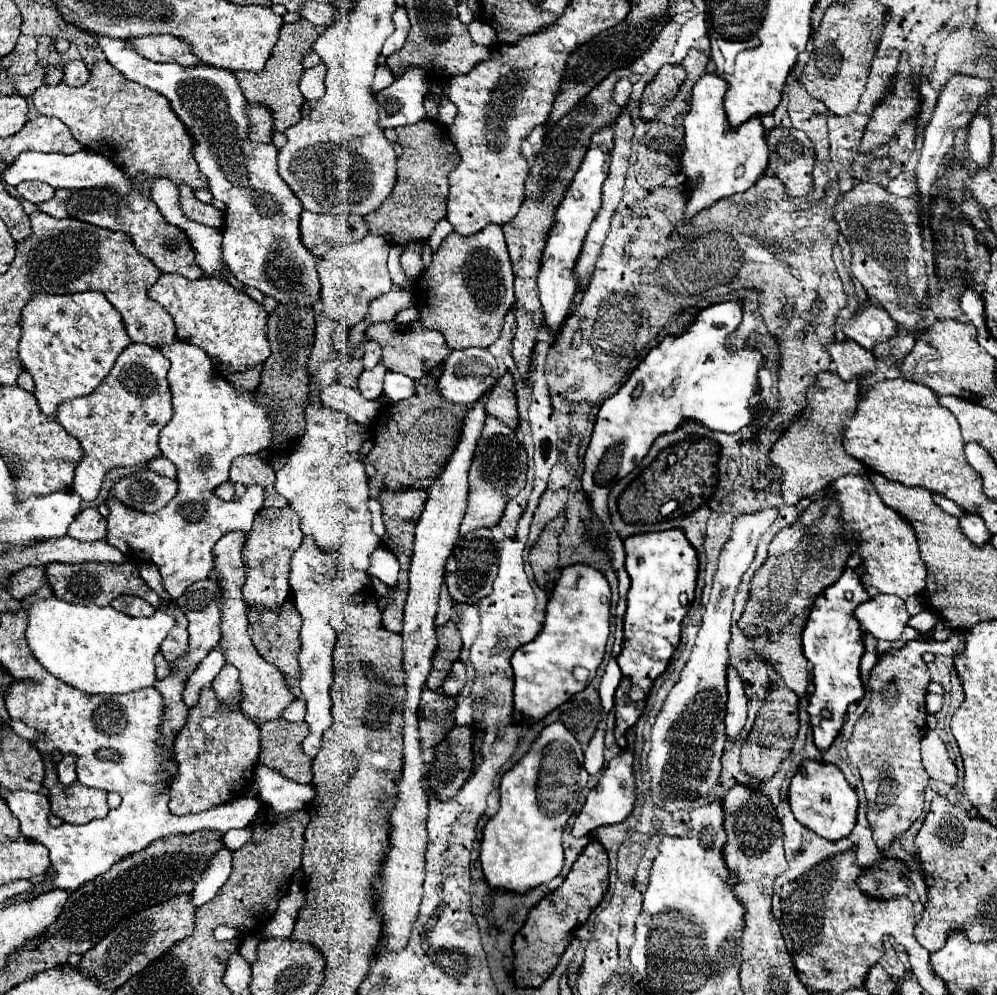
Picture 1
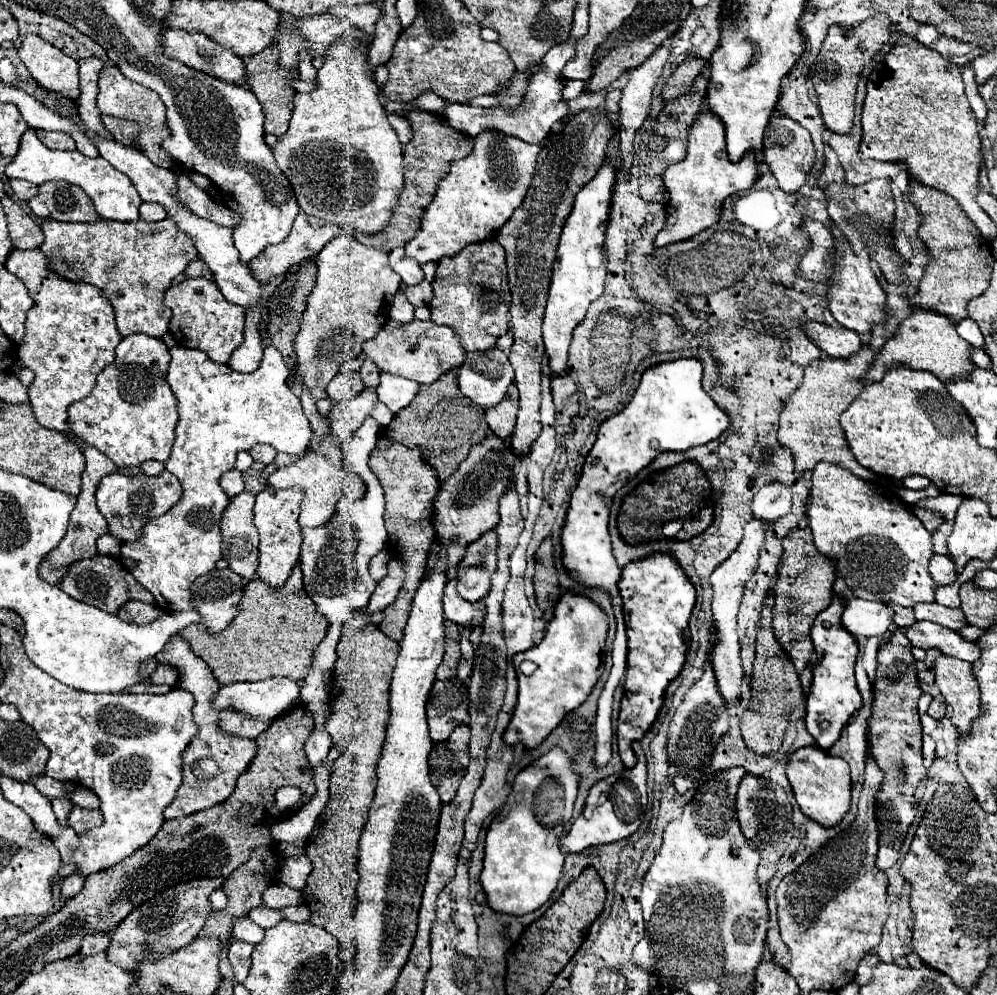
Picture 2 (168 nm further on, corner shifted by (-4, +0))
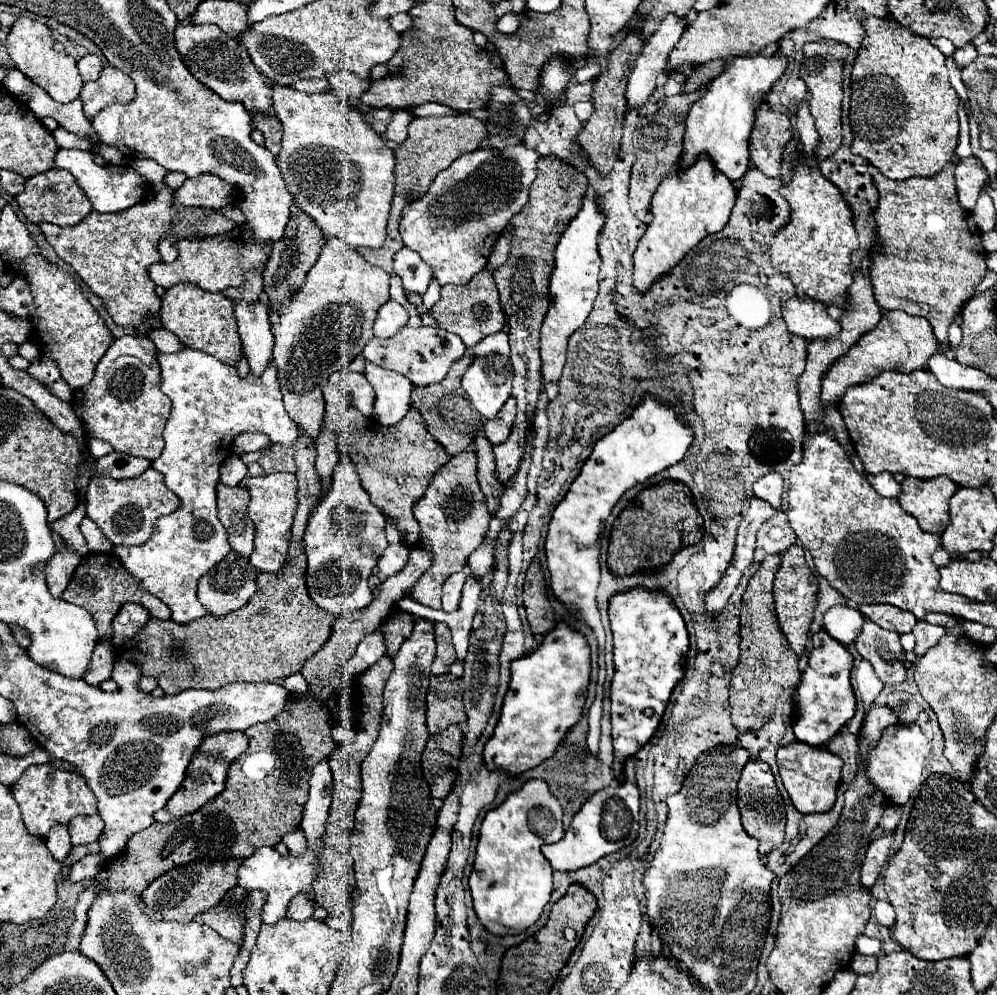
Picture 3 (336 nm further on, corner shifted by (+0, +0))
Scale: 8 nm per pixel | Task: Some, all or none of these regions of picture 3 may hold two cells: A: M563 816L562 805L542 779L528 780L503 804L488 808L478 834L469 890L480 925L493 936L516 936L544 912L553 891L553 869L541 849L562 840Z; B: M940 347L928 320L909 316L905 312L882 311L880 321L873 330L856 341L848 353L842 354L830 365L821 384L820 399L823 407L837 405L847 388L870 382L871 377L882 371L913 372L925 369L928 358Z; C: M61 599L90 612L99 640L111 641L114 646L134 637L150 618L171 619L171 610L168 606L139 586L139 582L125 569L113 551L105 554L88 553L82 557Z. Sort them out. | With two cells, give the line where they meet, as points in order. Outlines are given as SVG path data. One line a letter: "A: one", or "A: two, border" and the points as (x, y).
A: one
B: one
C: two, border (151, 617), (138, 603), (126, 602), (115, 613), (111, 621), (112, 641)

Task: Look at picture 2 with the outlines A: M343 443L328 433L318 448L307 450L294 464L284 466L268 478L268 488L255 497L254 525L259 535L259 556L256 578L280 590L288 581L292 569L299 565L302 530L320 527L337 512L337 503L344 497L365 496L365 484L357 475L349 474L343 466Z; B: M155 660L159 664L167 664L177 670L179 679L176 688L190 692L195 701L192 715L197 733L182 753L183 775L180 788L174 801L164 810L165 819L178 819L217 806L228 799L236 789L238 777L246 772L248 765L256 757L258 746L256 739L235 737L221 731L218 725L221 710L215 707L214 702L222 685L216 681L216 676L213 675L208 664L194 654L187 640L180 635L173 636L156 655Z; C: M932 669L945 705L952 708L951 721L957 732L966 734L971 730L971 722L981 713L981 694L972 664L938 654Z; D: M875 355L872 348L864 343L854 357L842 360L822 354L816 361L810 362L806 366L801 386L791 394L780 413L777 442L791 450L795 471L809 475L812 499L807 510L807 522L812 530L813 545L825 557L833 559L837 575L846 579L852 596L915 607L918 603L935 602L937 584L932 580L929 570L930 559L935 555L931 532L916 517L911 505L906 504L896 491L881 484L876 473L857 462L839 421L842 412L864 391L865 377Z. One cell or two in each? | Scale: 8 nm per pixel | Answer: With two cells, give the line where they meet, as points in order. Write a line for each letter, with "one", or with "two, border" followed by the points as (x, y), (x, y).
A: two, border (269, 485), (276, 488), (298, 485), (301, 488), (302, 498), (297, 523), (302, 529)
B: one
C: one
D: two, border (809, 475), (812, 468), (819, 461), (824, 460), (840, 464), (857, 477), (878, 481)

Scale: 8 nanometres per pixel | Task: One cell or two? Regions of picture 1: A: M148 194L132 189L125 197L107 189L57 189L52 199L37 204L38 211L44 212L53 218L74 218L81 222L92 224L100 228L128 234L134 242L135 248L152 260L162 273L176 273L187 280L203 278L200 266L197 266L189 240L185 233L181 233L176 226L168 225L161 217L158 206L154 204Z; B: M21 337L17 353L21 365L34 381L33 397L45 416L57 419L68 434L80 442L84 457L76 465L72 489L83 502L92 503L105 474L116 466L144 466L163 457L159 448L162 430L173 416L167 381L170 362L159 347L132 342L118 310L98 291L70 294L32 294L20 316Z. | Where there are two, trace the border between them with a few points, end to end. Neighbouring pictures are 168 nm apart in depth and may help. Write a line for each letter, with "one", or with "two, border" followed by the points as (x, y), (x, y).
A: one
B: two, border (131, 341), (117, 356), (101, 382), (90, 393), (64, 401), (56, 410), (56, 418)

